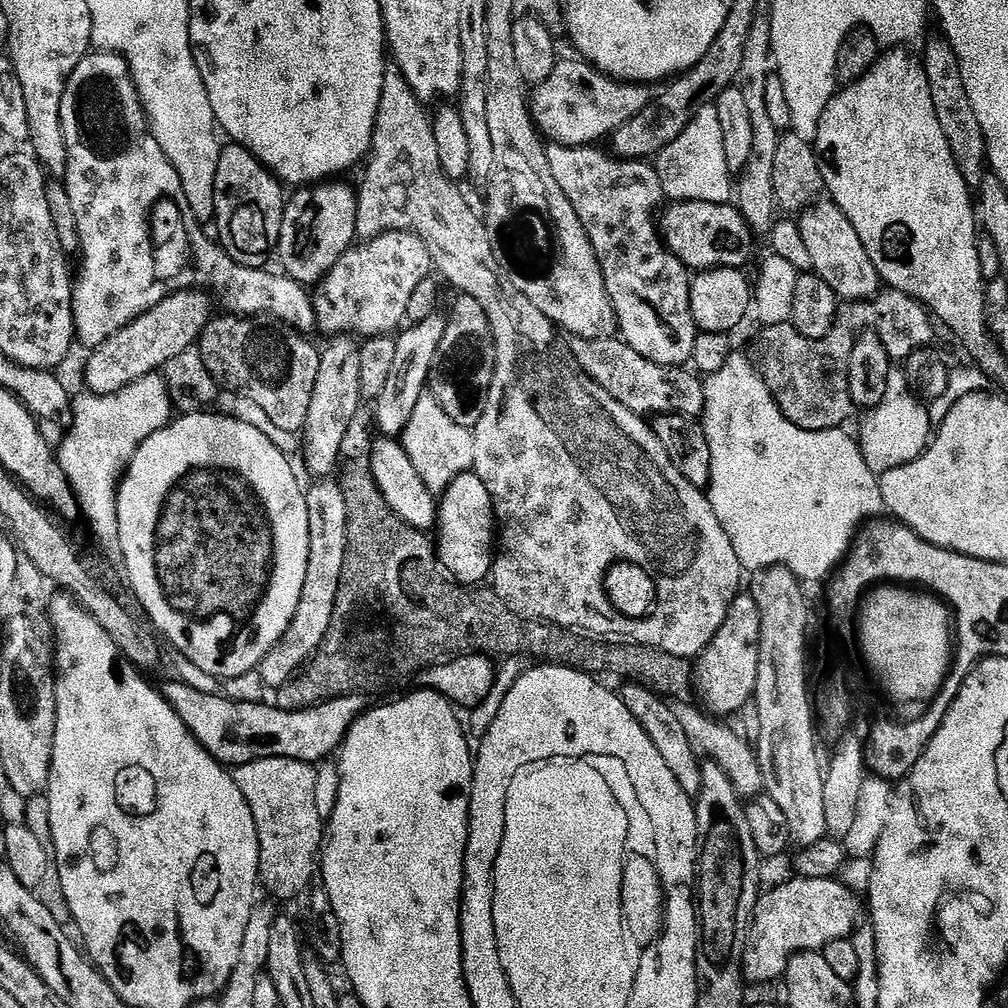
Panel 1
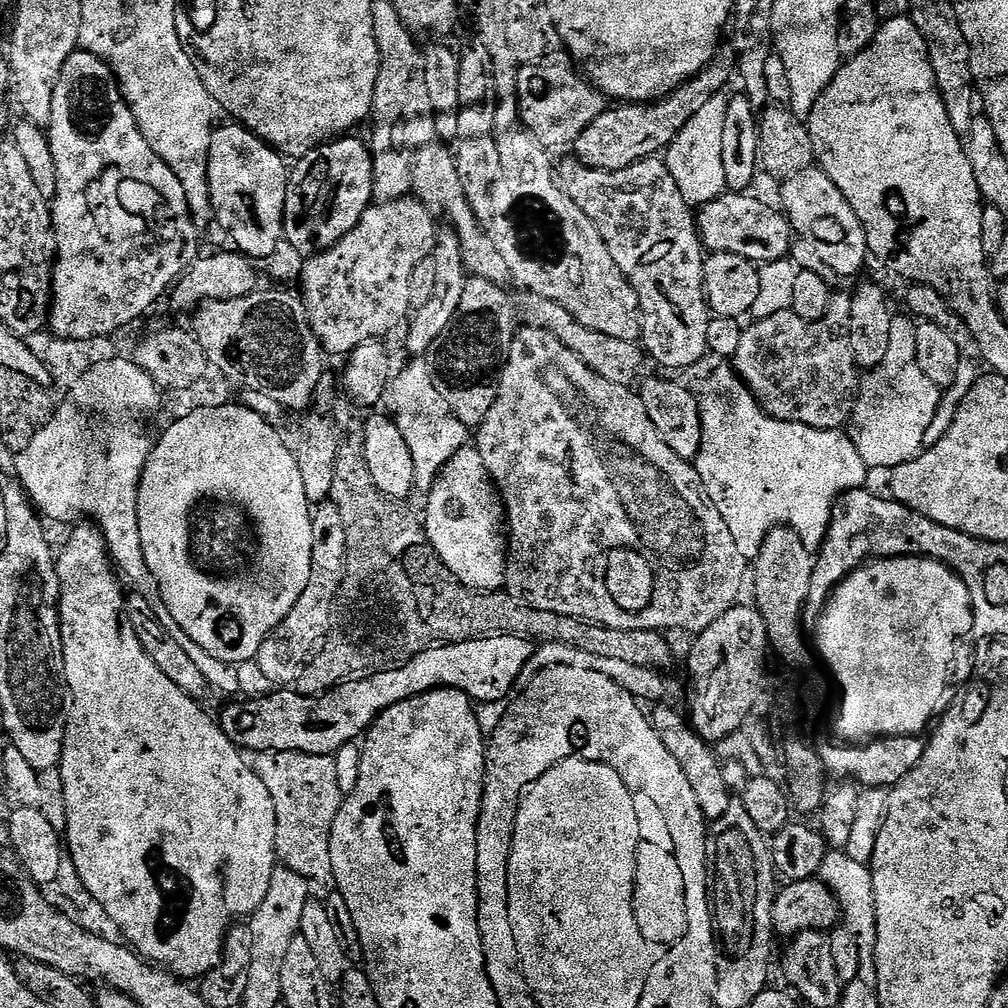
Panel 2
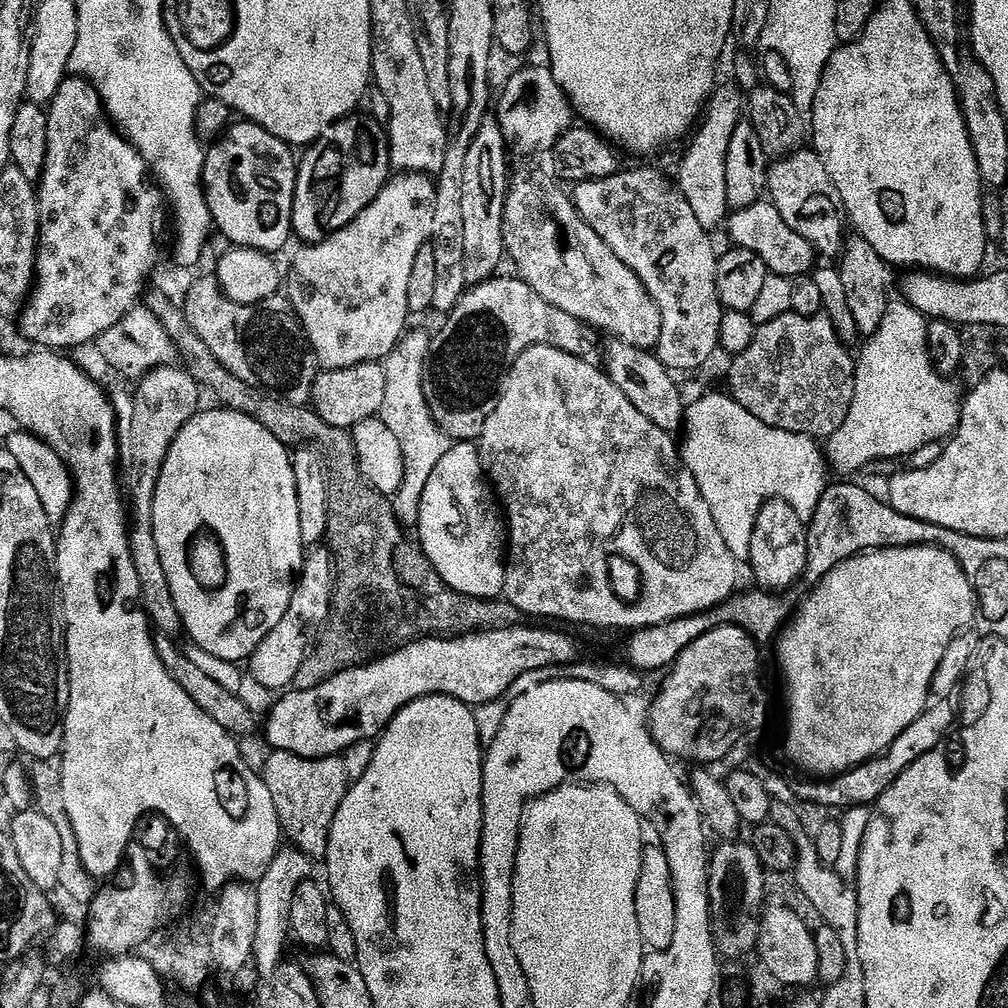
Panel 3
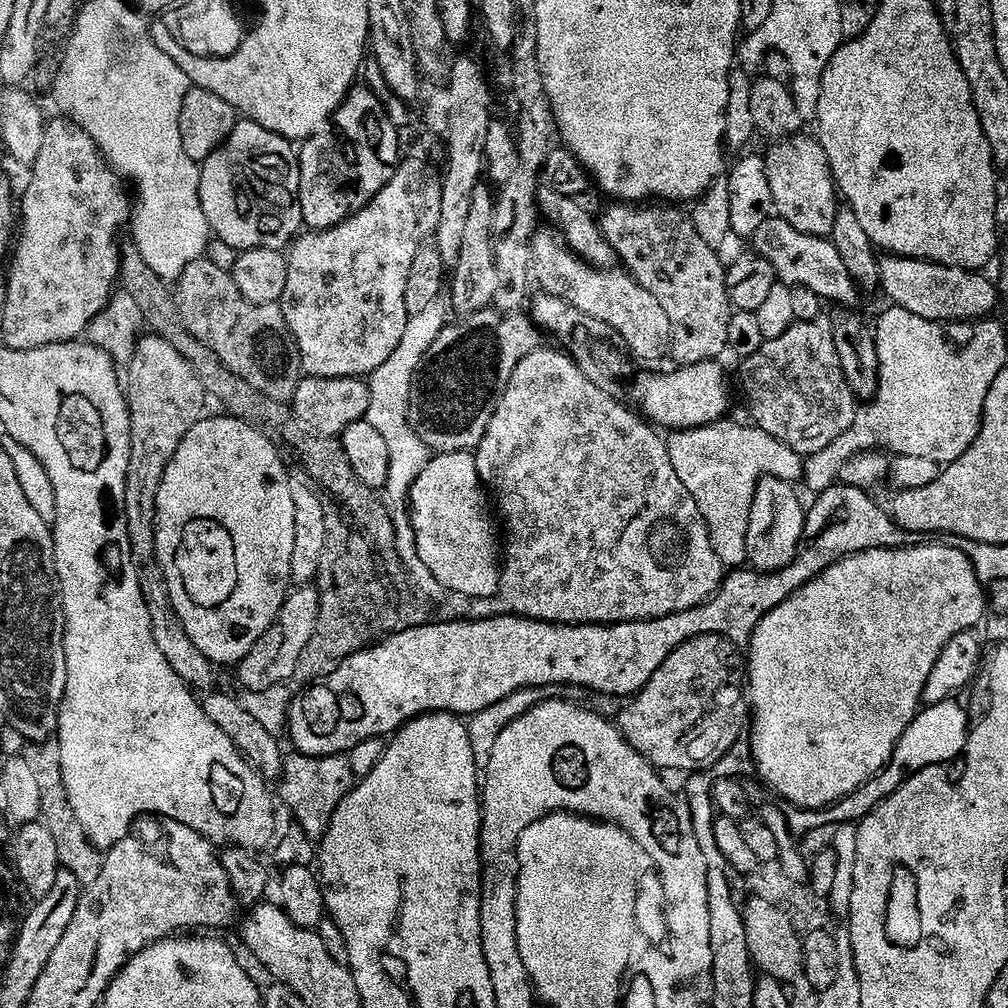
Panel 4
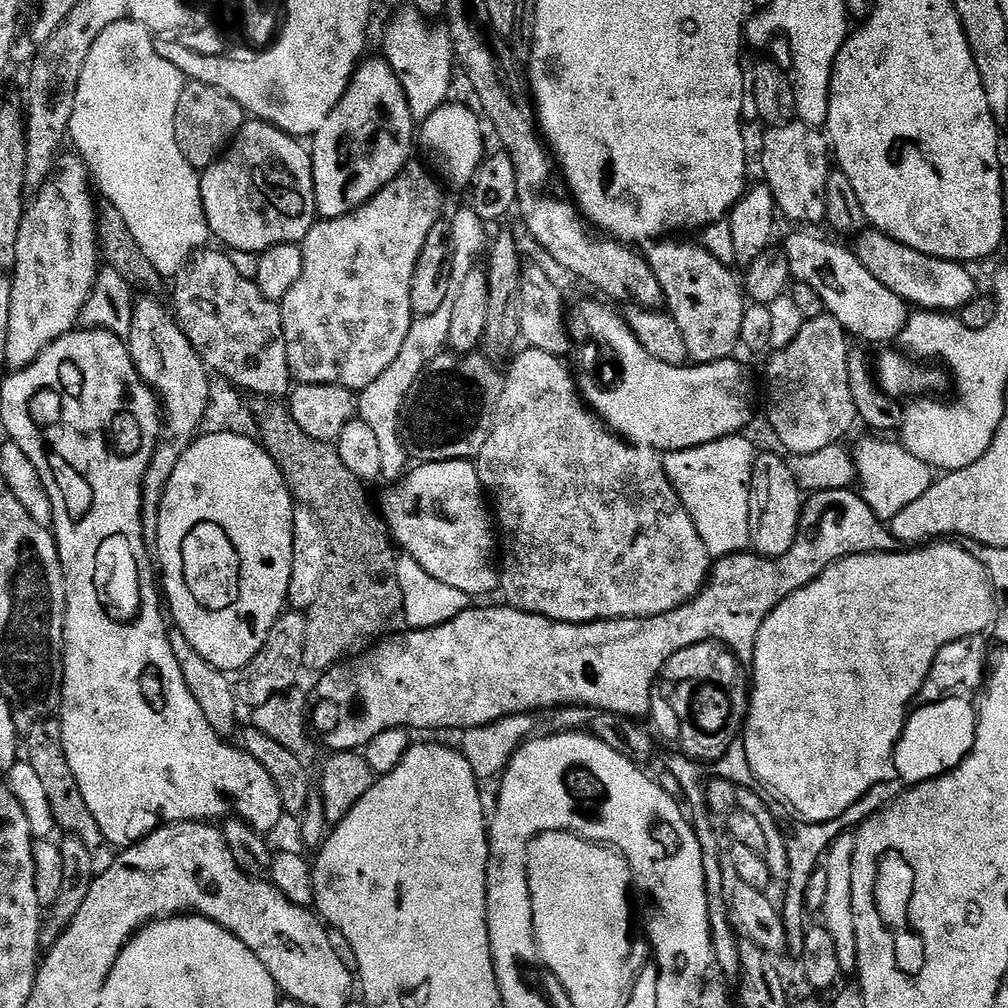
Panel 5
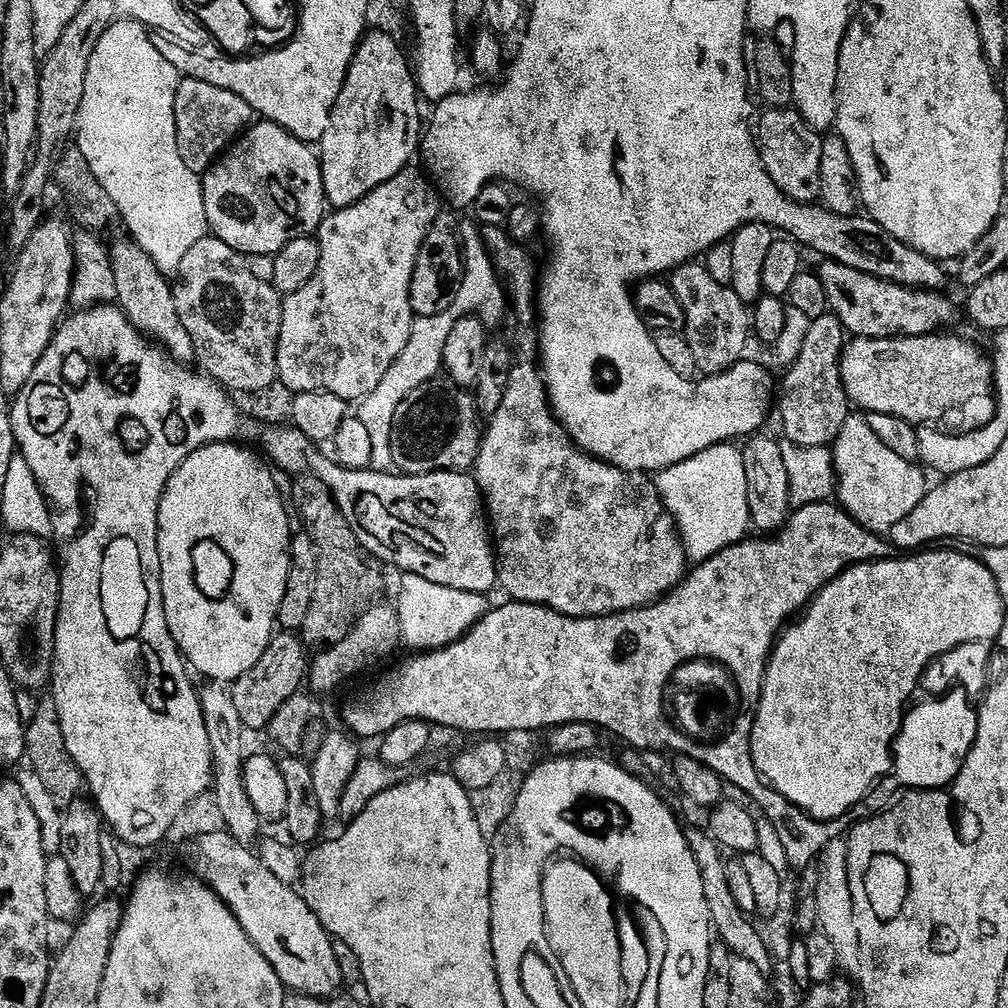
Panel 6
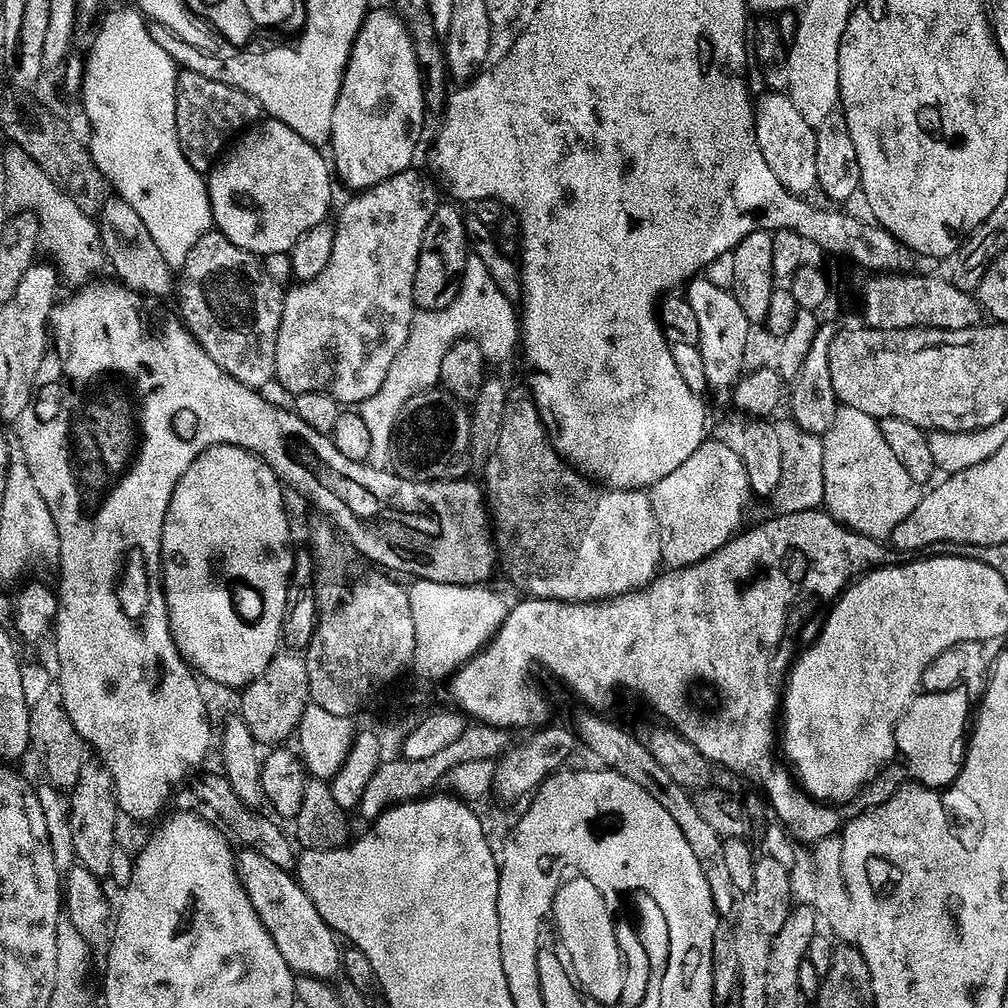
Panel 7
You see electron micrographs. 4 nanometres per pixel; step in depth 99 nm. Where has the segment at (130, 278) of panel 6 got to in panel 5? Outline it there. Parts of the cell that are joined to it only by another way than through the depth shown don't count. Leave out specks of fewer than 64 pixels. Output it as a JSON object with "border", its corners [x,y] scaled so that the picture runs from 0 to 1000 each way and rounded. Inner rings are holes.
{"border":[[[145,292],[134,299],[132,321],[125,334],[127,349],[130,351],[134,365],[143,379],[149,382],[160,399],[163,415],[163,426],[160,439],[150,454],[150,460],[142,474],[142,536],[149,548],[156,544],[157,514],[159,502],[168,481],[169,471],[177,460],[184,446],[199,428],[205,401],[207,385],[210,378],[207,366],[202,357],[185,335],[183,328],[174,317],[174,313],[152,293]]]}

